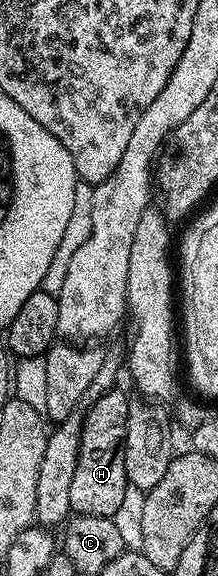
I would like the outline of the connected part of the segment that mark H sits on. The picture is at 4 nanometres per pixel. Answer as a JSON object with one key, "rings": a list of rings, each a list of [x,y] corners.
{"rings":[[[120,389],[103,393],[99,400],[85,412],[80,437],[79,461],[73,474],[71,512],[77,515],[94,515],[95,517],[112,517],[125,497],[128,484],[125,475],[123,443],[126,439],[126,422],[129,419],[131,396],[126,396]]]}

